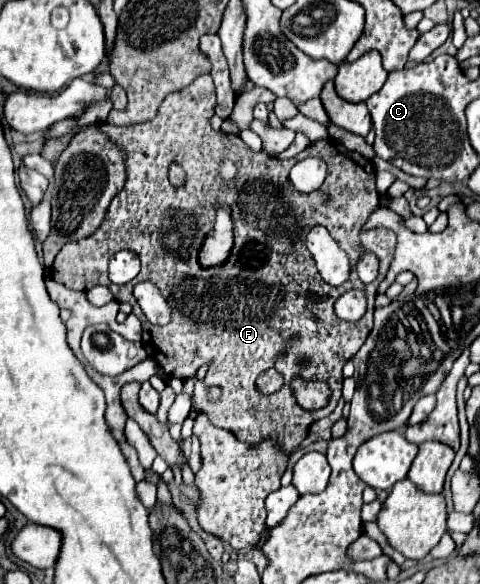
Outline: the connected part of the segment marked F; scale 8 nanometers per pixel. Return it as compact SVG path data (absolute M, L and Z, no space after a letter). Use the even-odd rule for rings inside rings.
M203 74L195 78L187 88L169 94L161 104L157 118L151 122L131 124L131 126L115 126L109 122L99 124L99 130L117 148L125 152L127 180L123 190L111 200L101 226L91 236L81 240L71 240L61 248L61 252L57 254L51 266L51 276L71 290L87 292L97 284L109 286L115 300L129 302L133 306L133 314L143 324L145 350L165 370L165 374L187 380L187 378L193 378L203 364L211 364L205 380L195 380L195 406L199 412L209 416L211 424L215 424L217 428L231 430L237 436L237 440L247 442L249 446L257 446L261 444L261 440L273 440L277 446L281 446L281 450L285 450L285 454L291 454L307 436L309 426L317 418L329 416L341 398L341 384L343 384L341 370L343 370L343 364L351 360L355 352L363 346L365 338L371 332L375 292L393 260L395 234L385 228L363 230L363 224L367 222L371 210L379 206L379 194L375 190L375 170L367 158L363 158L357 152L349 152L341 142L337 144L335 140L321 140L321 142L313 142L299 156L291 160L277 160L273 156L267 156L265 152L253 152L237 134L215 132L209 122L213 118L213 110L215 110L215 86L211 76ZM307 156L321 158L323 162L327 162L327 168L329 168L329 174L323 182L323 190L315 190L311 194L303 194L295 190L289 180L289 170L293 168L293 164ZM225 160L231 160L237 166L237 178L233 178L231 182L225 182L217 176L217 166L223 164ZM171 162L177 162L185 170L183 186L171 184L169 180ZM325 198L331 198L331 206L323 204ZM221 204L227 204L231 208L235 242L229 258L223 264L203 268L199 264L199 248L203 246L203 240L207 238L207 234L213 230L213 220L215 220L213 210ZM315 224L321 224L331 232L335 242L347 252L353 264L357 262L355 244L363 244L365 250L375 252L381 260L381 270L377 280L371 284L363 284L357 278L357 284L343 284L343 286L331 286L323 282L323 278L315 268L315 260L305 246L305 234ZM119 250L133 250L141 258L141 272L133 282L123 286L115 286L107 278L107 262ZM145 280L155 282L171 306L171 322L165 326L151 324L147 328L147 320L133 296L133 286ZM353 288L365 288L367 312L361 320L347 322L335 314L333 304L337 302L339 296L343 296L347 290L353 290ZM325 294L331 294L331 298L321 300ZM295 332L301 334L301 344L291 346L285 358L273 360L275 352L283 348L287 336ZM271 366L275 366L275 370L281 372L285 384L279 392L261 394L255 382ZM293 376L303 376L305 380L325 380L325 384L331 388L329 404L319 412L303 410L295 402L289 390L289 380ZM207 384L217 384L223 388L223 396L219 402L207 400L205 396Z

